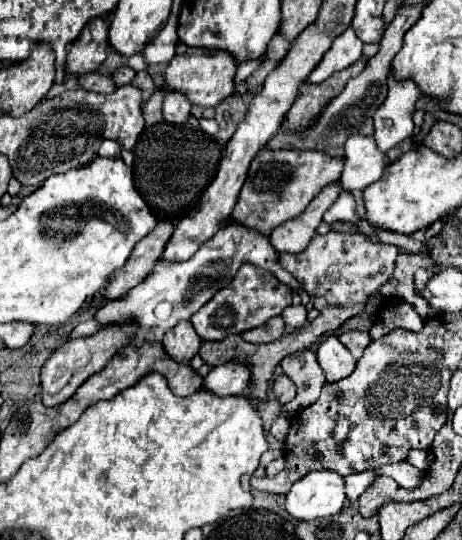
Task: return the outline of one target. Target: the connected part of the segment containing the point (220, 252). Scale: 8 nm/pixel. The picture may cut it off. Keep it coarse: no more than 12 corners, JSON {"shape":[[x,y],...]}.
{"shape":[[231,220],[189,260],[165,264],[95,312],[159,342],[231,284],[243,262],[273,272],[269,236]]}

